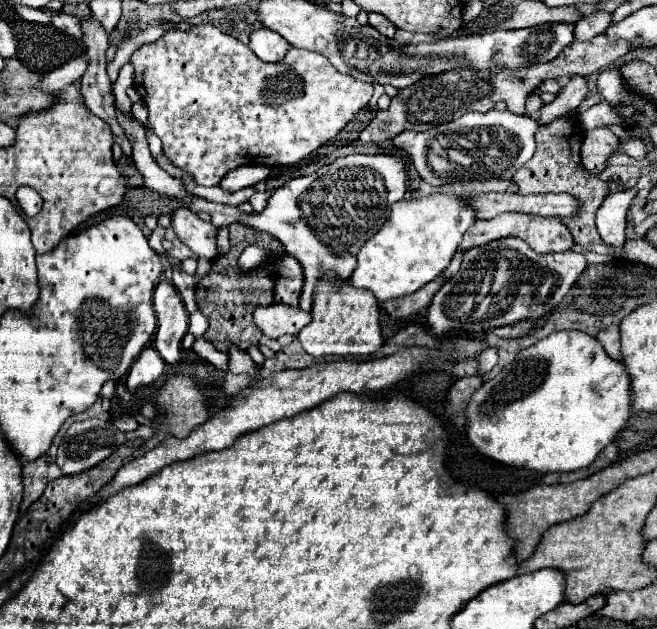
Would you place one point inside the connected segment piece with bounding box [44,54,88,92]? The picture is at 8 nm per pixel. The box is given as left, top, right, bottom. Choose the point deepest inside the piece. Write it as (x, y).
(57, 79)

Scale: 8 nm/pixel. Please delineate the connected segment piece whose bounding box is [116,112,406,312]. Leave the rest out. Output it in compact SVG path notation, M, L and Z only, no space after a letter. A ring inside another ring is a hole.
M118 114L118 122L124 128L126 136L132 142L132 160L136 168L144 176L146 188L158 192L162 196L180 200L180 204L188 206L194 212L208 212L214 226L230 226L240 222L260 232L270 232L276 240L282 242L288 254L292 254L304 268L304 290L300 294L300 308L304 312L312 310L312 294L318 280L326 274L334 274L340 284L348 282L348 274L352 274L352 266L356 266L356 250L386 222L388 210L394 202L404 198L406 192L406 170L404 160L400 156L368 156L368 154L350 154L338 158L336 162L322 166L316 174L292 178L282 188L278 188L268 206L262 212L246 214L234 206L214 204L200 196L184 190L182 180L168 176L152 158L146 142L146 130L134 118Z

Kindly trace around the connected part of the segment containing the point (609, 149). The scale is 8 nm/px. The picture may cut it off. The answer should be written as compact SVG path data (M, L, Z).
M596 128L586 132L582 138L582 150L580 150L584 168L590 170L592 174L600 174L602 170L606 170L610 156L618 152L618 146L620 146L620 140L610 128Z

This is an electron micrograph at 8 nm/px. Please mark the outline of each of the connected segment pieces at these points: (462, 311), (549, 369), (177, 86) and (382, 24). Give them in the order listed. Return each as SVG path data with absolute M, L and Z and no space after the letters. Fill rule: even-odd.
M504 238L464 252L458 274L434 294L426 326L436 338L452 332L480 334L522 320L538 320L552 312L584 272L586 258L578 252L538 254L520 238Z
M562 330L562 332L554 332L554 334L538 340L530 348L524 348L514 362L504 366L498 376L486 380L472 394L472 398L468 400L468 406L466 406L466 438L482 456L492 458L492 460L506 464L506 466L512 466L512 468L526 468L526 470L534 470L534 472L542 472L542 474L546 474L546 472L572 472L572 470L580 470L580 468L590 466L596 460L596 456L600 454L600 450L606 444L610 444L618 436L618 432L626 426L630 414L632 414L632 408L630 408L630 378L628 378L622 362L608 358L608 354L604 354L604 348L600 346L600 342L596 342L586 332Z
M204 24L204 26L192 26L188 30L170 30L166 32L158 42L154 44L142 44L134 54L132 54L132 66L136 72L136 80L134 80L134 88L140 92L142 100L148 106L150 112L150 126L156 132L156 136L162 140L162 148L164 154L182 170L188 170L194 180L200 186L218 186L220 180L234 168L244 166L244 164L262 164L262 166L278 166L278 164L296 164L298 160L306 158L308 154L312 154L314 150L318 150L320 146L324 146L328 140L332 140L354 116L356 112L360 112L372 98L372 84L368 82L360 82L352 76L344 76L340 74L322 54L310 52L310 50L298 50L298 48L290 48L288 54L276 62L276 64L262 64L254 52L242 44L240 40L220 32L216 26L212 24Z
M368 14L368 18L370 18L370 26L376 28L380 34L384 34L384 36L388 36L388 38L394 36L396 26L394 26L388 18L384 18L384 16L380 16L380 14Z

